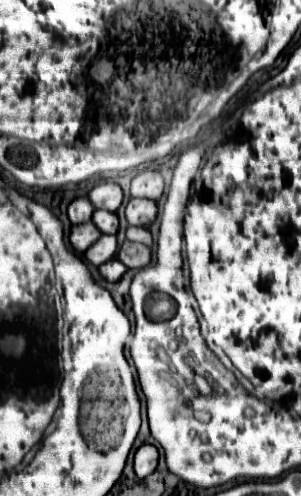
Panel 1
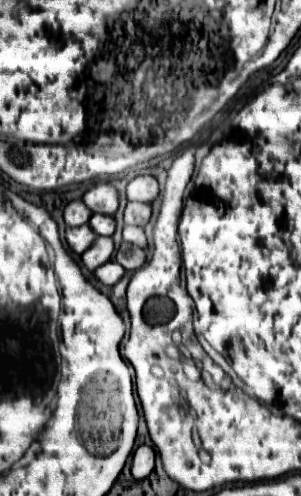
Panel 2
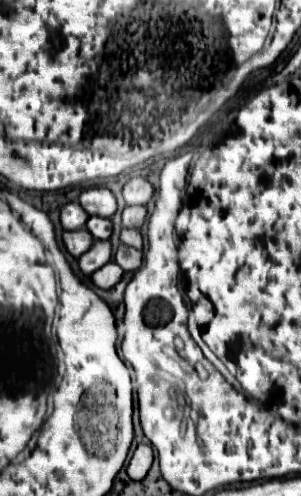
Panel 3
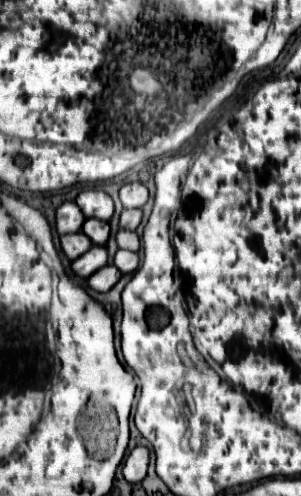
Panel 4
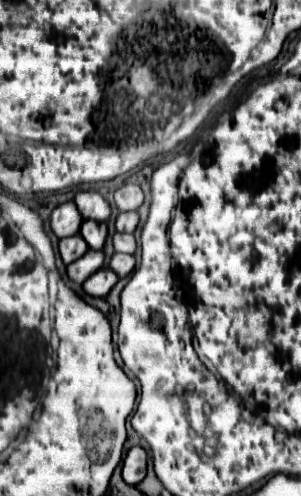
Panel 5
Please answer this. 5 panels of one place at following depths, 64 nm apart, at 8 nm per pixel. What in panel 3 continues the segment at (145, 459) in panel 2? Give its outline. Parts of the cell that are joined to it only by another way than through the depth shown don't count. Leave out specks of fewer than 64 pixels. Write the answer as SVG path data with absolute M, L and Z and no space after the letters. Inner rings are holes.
M138 444L138 448L134 450L134 456L130 460L130 466L128 466L128 476L132 480L142 480L148 474L152 460L154 460L152 448L146 444Z

